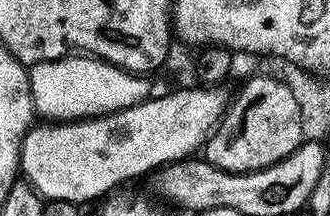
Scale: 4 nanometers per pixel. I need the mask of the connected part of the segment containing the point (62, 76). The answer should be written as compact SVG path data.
M82 54L63 56L60 60L33 64L29 68L29 86L31 87L33 106L36 113L47 122L90 120L92 116L108 116L111 112L125 110L129 106L148 99L147 80L146 75L127 72L124 68L118 68L104 60L97 60L93 56Z

